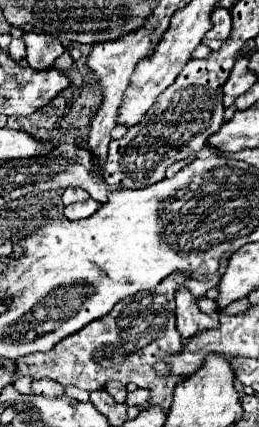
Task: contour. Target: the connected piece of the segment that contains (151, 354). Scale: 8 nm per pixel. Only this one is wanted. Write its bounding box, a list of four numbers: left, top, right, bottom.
[18,273,218,409]

